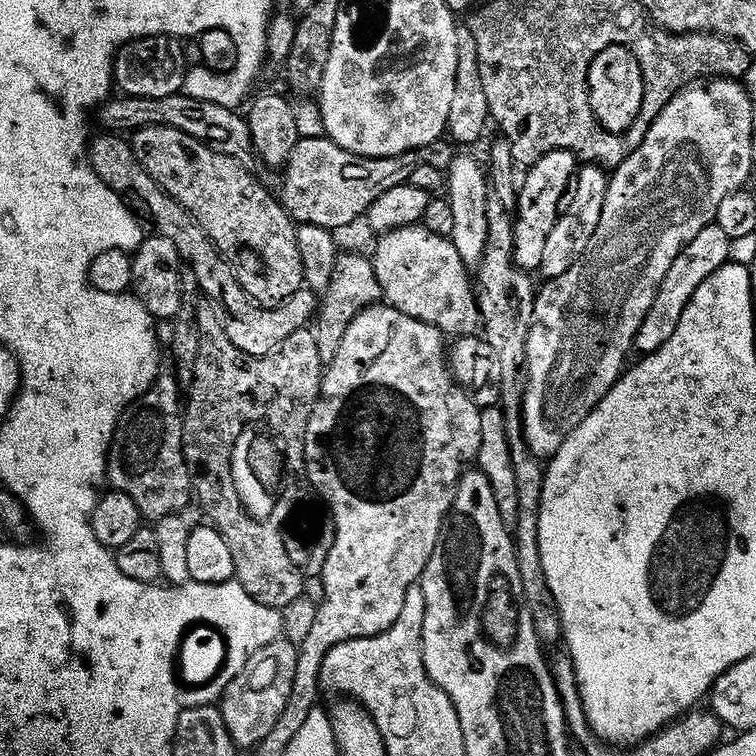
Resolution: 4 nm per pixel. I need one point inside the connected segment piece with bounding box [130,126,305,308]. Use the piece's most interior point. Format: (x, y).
(248, 225)

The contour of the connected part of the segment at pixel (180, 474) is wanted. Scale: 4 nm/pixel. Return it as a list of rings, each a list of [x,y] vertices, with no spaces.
[[[157,376],[152,389],[124,409],[108,453],[107,483],[112,484],[115,491],[129,495],[137,503],[141,515],[152,522],[183,513],[184,507],[194,500],[192,474],[184,457],[182,384],[172,376]]]

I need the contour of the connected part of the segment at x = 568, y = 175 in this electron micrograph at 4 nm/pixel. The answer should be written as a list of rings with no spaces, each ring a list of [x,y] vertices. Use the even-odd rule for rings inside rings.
[[[552,151],[529,167],[525,180],[523,177],[523,184],[519,189],[512,241],[516,262],[527,272],[537,271],[541,266],[543,249],[546,247],[551,230],[559,220],[563,202],[573,183],[577,168],[578,158],[575,153]]]

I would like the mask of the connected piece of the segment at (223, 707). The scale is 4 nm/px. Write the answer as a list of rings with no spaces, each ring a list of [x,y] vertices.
[[[287,638],[276,640],[270,646],[258,650],[246,662],[242,674],[238,674],[224,691],[218,707],[224,716],[232,739],[241,749],[255,749],[266,738],[269,728],[277,722],[284,709],[284,701],[292,693],[294,670],[300,661],[300,654],[295,643]]]

